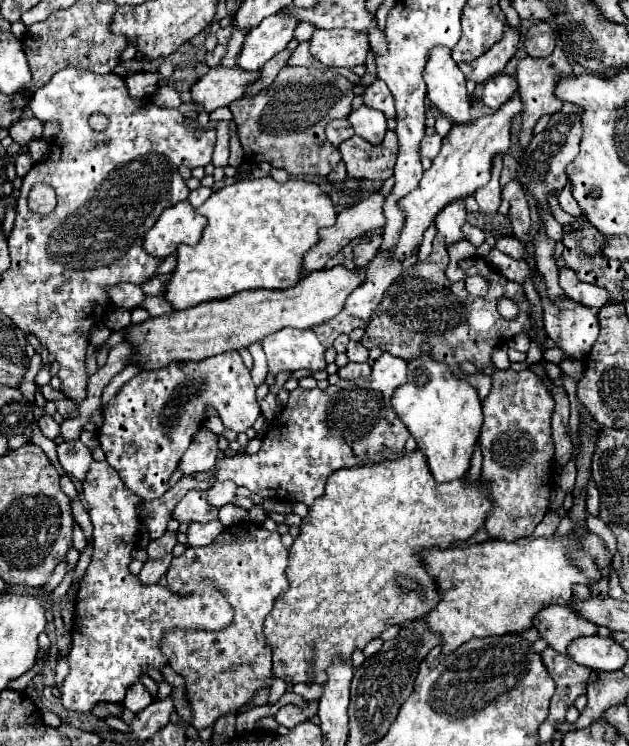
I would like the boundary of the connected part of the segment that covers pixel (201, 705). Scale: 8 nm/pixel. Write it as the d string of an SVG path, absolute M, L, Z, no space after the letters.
M243 522L237 526L225 528L213 543L201 546L201 548L187 548L185 554L173 558L169 572L165 576L171 592L181 594L181 596L191 594L191 592L195 592L197 584L201 584L203 580L211 580L211 584L223 596L227 596L227 600L235 612L231 624L223 630L205 632L199 628L191 628L191 630L171 628L163 634L163 640L161 640L161 650L163 650L169 666L179 676L185 678L185 692L187 692L187 700L191 704L191 724L197 730L213 726L217 718L227 716L229 712L239 712L239 708L251 704L255 692L271 686L271 680L273 680L271 650L265 644L263 622L267 618L267 612L271 612L275 598L287 590L285 568L287 568L287 548L281 544L279 532L269 532L255 522Z

